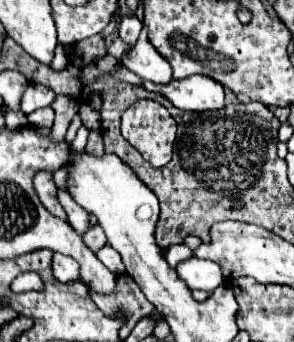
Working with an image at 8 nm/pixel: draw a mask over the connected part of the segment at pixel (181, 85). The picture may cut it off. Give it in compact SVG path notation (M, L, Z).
M190 75L186 79L174 79L168 85L143 82L146 90L162 93L174 103L174 107L182 111L214 111L225 107L224 87L216 83L218 93L214 95L210 91L210 85L214 85L214 81L206 75Z

